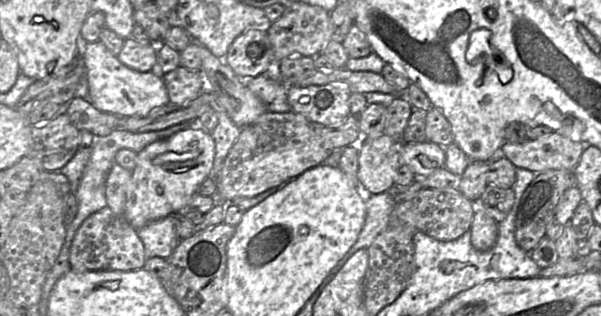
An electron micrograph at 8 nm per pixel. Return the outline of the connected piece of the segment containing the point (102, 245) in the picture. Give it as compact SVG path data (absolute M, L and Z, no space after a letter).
M108 206L88 216L78 228L70 246L71 270L87 272L96 270L138 270L146 261L144 245L137 230Z

